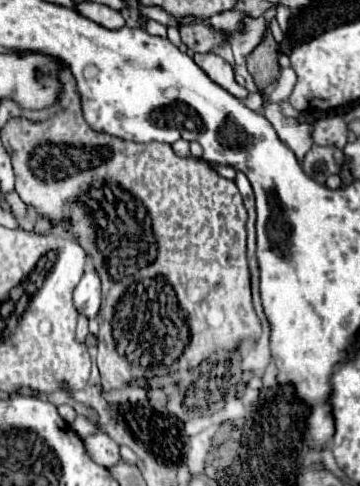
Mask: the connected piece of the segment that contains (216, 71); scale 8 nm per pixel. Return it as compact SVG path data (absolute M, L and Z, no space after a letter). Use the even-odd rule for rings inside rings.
M206 52L206 54L196 54L194 56L194 62L206 72L206 76L216 82L218 86L222 86L224 90L228 90L234 98L238 100L244 100L248 96L248 90L244 86L238 86L236 80L234 80L234 72L232 72L232 66L220 58L218 54L214 52Z

